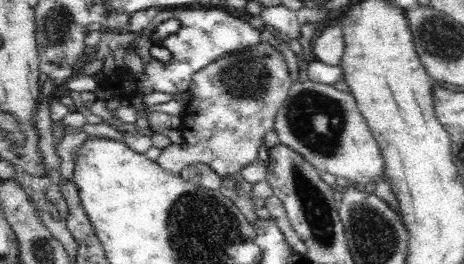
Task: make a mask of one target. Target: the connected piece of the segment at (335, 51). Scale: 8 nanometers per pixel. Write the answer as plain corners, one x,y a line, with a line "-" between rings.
340,25
324,26
324,30
321,32
320,36
316,37
313,42
313,54
316,60
328,64
328,66
338,66
340,64
344,52
344,35

